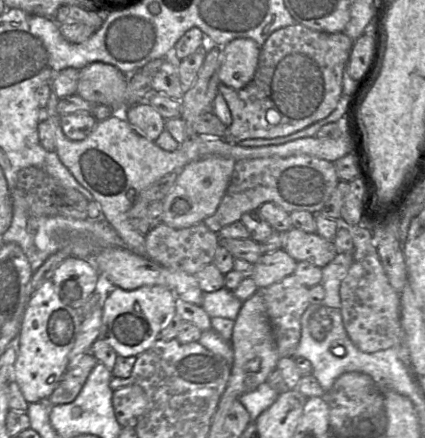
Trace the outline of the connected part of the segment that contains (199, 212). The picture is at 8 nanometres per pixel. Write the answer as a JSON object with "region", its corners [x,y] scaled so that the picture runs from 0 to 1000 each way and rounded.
{"region":[[[489,356],[440,374],[421,395],[398,443],[384,454],[384,509],[414,523],[475,511],[520,463],[551,390],[555,368]]]}

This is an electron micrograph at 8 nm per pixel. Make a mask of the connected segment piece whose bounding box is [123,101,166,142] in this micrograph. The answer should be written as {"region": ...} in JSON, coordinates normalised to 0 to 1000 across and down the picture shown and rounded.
{"region":[[[346,231],[301,242],[289,251],[289,265],[315,292],[362,324],[388,295],[391,272]]]}

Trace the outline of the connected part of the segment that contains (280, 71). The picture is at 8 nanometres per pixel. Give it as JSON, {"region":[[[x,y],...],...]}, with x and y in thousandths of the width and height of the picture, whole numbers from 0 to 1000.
{"region":[[[704,53],[645,71],[628,87],[628,91],[614,107],[607,151],[593,183],[576,199],[567,203],[541,201],[527,192],[518,192],[513,199],[513,212],[518,212],[532,228],[546,263],[546,283],[536,288],[527,317],[532,317],[539,324],[560,329],[565,322],[579,317],[602,317],[602,315],[640,317],[652,313],[678,311],[774,265],[791,247],[805,219],[807,167],[819,146],[819,137],[824,130],[824,119],[831,107],[831,100],[833,94],[821,82],[816,82],[809,73],[793,73],[793,75],[755,73],[755,71],[734,68]]]}

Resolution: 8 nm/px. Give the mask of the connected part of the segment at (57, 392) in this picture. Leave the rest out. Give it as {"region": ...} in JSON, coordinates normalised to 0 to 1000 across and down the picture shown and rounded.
{"region":[[[214,804],[191,811],[162,836],[129,890],[113,906],[113,925],[127,927],[174,916],[228,829],[228,820]]]}

